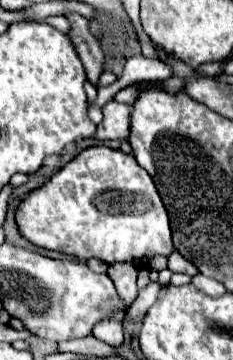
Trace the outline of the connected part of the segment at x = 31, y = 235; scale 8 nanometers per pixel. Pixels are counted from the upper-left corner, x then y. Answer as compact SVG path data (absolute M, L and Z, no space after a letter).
M106 146L86 148L52 178L48 178L44 186L32 190L28 198L22 200L18 206L16 222L22 236L26 236L38 248L58 250L82 260L98 258L106 264L132 262L136 266L144 266L156 254L168 256L172 252L170 220L152 178L144 168L138 166L132 156Z

